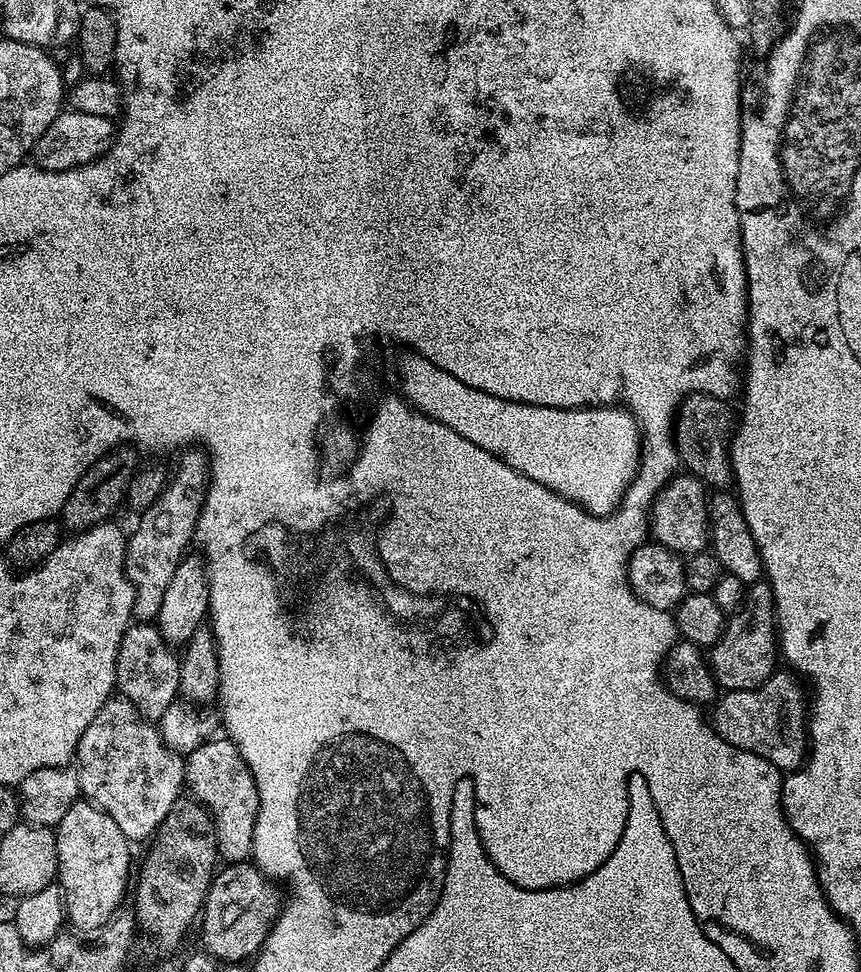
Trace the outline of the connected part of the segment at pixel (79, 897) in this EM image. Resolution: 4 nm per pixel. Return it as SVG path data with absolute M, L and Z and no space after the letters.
M79 799L75 804L70 806L70 810L66 810L66 815L62 817L62 822L56 825L56 880L60 886L60 893L64 895L64 914L69 925L73 924L76 928L93 928L93 930L99 930L121 911L122 905L120 904L124 900L124 895L129 895L130 892L130 877L134 872L134 864L132 868L132 852L130 849L130 841L126 838L126 834L122 834L122 830L118 830L118 825L115 824L114 818L110 818L110 814L106 814L98 806L94 806L90 801L86 799Z

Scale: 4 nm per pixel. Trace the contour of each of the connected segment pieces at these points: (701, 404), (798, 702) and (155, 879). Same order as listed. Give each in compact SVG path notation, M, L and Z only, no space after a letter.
M695 392L685 396L676 409L674 435L680 463L691 475L703 480L705 485L724 490L733 483L732 437L734 435L734 412L728 409L727 399Z
M777 670L772 673L771 678L765 684L758 686L754 690L725 691L715 701L714 709L716 708L716 713L710 716L711 723L714 725L717 734L726 743L734 745L735 748L741 748L766 758L775 768L781 770L799 769L810 751L810 741L806 727L806 692L805 689L804 692L800 689L800 684L795 678L797 679L791 671Z
M181 798L176 800L174 806L170 806L170 814L166 814L166 818L162 818L162 822L151 837L148 846L148 853L144 856L144 865L141 868L139 865L138 875L134 880L136 927L143 935L145 932L158 947L172 952L183 940L188 927L191 924L193 927L193 924L197 921L204 907L204 899L208 893L208 887L218 868L216 827L212 821L212 815L208 813L207 808L203 808L194 799Z

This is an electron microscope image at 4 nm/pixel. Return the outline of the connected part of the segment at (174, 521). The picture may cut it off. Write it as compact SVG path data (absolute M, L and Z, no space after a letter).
M184 450L179 453L180 465L176 473L171 473L160 497L136 520L136 529L127 537L124 572L136 591L134 616L137 621L155 621L158 610L162 610L162 598L166 595L170 577L186 555L184 547L193 543L200 508L210 483L209 461L196 452L199 451Z

